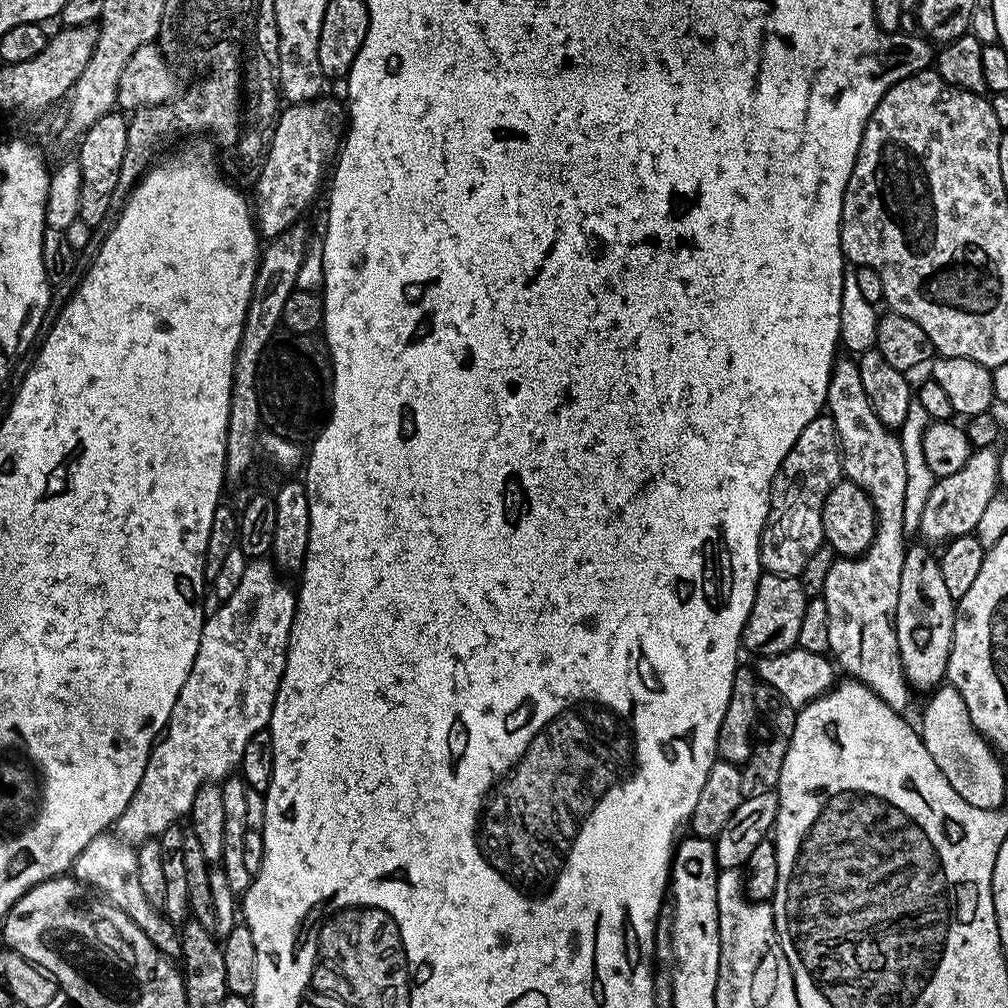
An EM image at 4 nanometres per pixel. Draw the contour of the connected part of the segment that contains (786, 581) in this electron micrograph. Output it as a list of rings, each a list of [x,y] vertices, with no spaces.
[[[764,572],[756,584],[754,602],[744,623],[743,651],[753,652],[753,657],[763,658],[777,656],[795,648],[798,642],[798,630],[802,627],[802,614],[806,614],[809,599],[797,577]]]

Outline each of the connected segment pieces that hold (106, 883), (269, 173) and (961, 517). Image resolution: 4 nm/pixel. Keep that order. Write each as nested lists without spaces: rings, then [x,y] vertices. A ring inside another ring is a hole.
[[[101,834],[95,836],[78,854],[78,858],[72,863],[71,871],[76,872],[80,880],[85,880],[92,888],[97,888],[110,903],[113,904],[115,911],[121,916],[130,918],[150,942],[165,954],[176,954],[180,951],[180,934],[177,925],[171,924],[163,911],[150,904],[145,897],[145,892],[141,889],[138,882],[138,862],[136,861],[137,849],[133,845],[123,843],[119,836],[115,834]]]
[[[321,95],[311,104],[288,104],[275,117],[270,143],[256,180],[254,219],[257,233],[271,242],[287,228],[301,223],[304,211],[316,200],[320,183],[325,183],[324,167],[337,155],[346,132],[346,108],[343,103]],[[268,156],[268,157],[267,157]],[[329,159],[329,160],[328,160]]]
[[[982,448],[973,451],[969,460],[962,466],[962,470],[950,474],[949,477],[937,479],[926,498],[926,506],[918,521],[919,535],[924,535],[925,541],[940,540],[939,542],[953,540],[955,536],[973,535],[982,514],[986,514],[986,506],[990,506],[992,497],[997,495],[997,470],[997,449]]]

